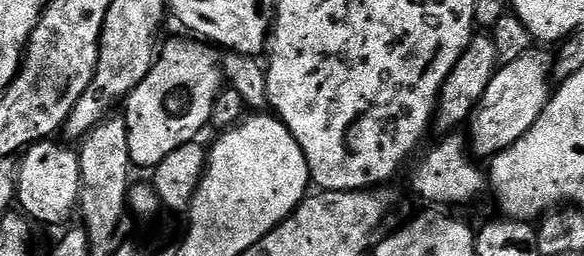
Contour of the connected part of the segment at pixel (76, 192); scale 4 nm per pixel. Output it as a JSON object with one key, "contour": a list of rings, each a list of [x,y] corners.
{"contour":[[[55,140],[37,141],[36,144],[28,146],[26,152],[18,161],[18,180],[16,183],[16,195],[21,210],[33,222],[41,221],[44,225],[60,225],[68,216],[73,216],[80,200],[80,159],[75,152],[68,149],[59,149]]]}

